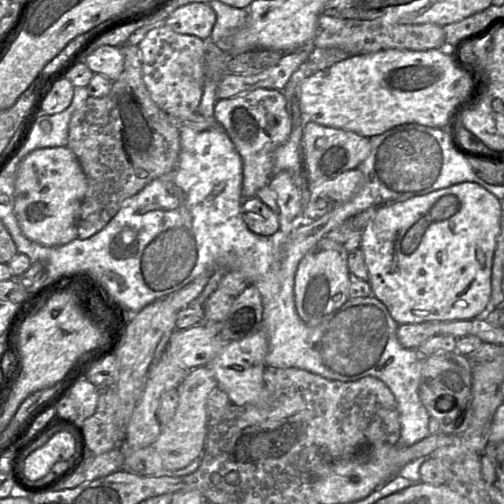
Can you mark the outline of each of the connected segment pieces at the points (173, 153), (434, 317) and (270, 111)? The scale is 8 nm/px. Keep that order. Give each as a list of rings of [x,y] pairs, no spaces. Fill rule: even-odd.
[[[127,43],[120,47],[124,56],[124,70],[112,83],[110,93],[100,98],[89,96],[82,107],[73,113],[68,127],[67,147],[77,156],[87,179],[87,190],[79,209],[78,239],[87,239],[102,230],[126,199],[137,194],[152,180],[170,172],[181,150],[180,132],[175,119],[152,100],[143,81],[138,46]]]
[[[462,182],[428,194],[415,196],[401,202],[380,205],[375,217],[362,232],[361,250],[369,273],[372,295],[378,298],[388,309],[398,325],[420,324],[427,321],[471,320],[483,317],[491,298],[491,276],[494,252],[500,233],[501,200],[474,182]]]
[[[259,88],[231,98],[219,99],[214,106],[215,120],[233,142],[242,161],[243,199],[256,196],[268,184],[273,169],[273,152],[292,132],[284,93],[277,89]]]

